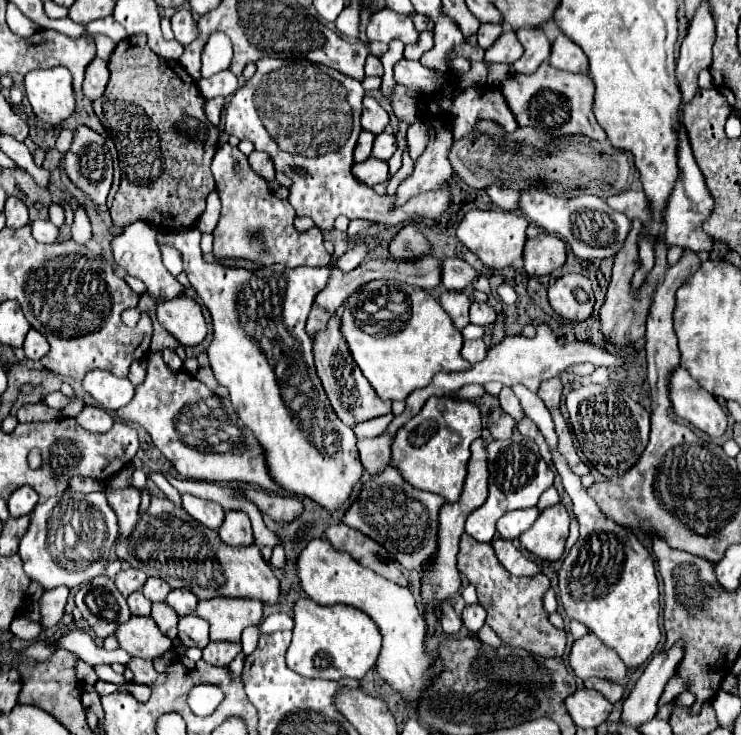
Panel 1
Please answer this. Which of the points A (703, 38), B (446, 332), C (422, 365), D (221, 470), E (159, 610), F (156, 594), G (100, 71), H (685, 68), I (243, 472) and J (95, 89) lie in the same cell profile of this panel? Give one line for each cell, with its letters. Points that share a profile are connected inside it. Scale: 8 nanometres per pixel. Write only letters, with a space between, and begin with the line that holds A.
A H
B C
D I
E
F
G J

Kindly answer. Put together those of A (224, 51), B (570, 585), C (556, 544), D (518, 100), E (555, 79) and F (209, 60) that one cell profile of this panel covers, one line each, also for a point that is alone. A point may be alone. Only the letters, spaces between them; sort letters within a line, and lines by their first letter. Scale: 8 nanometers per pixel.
A F
B
C
D E

